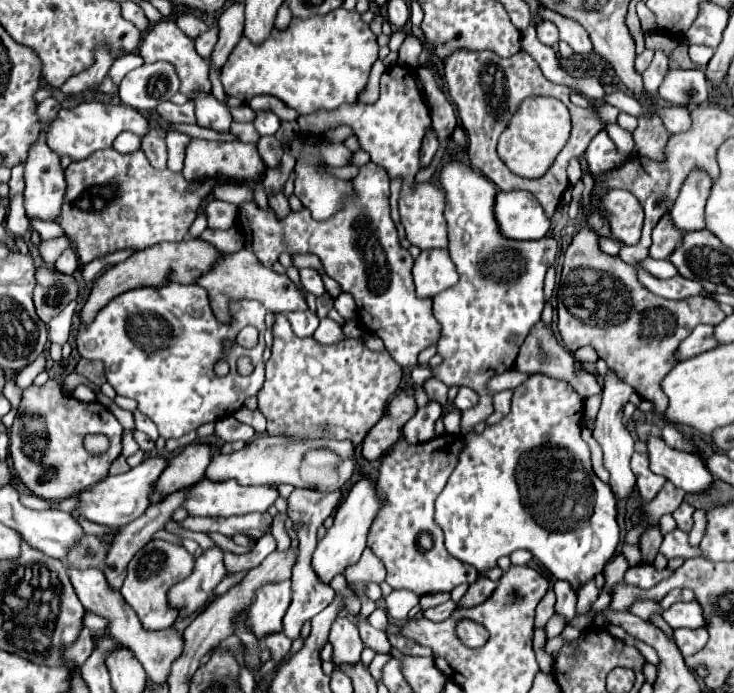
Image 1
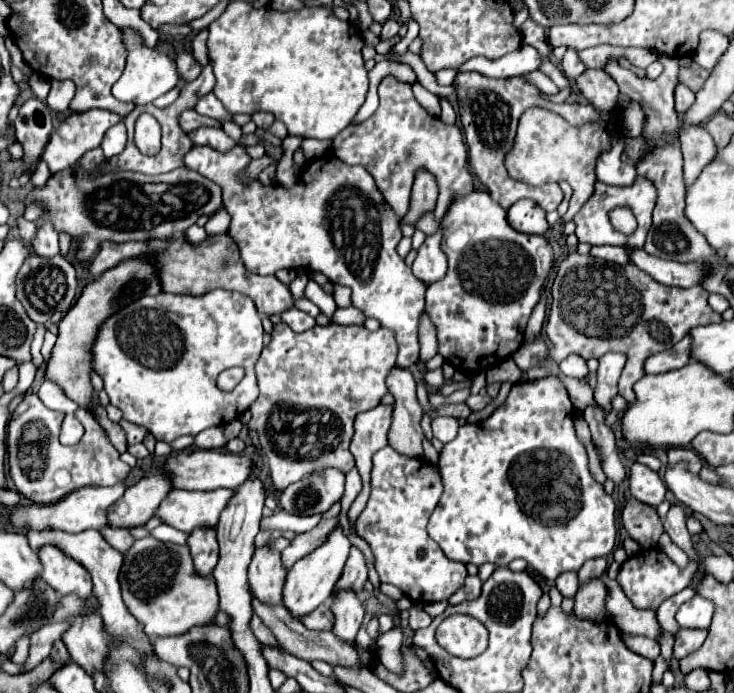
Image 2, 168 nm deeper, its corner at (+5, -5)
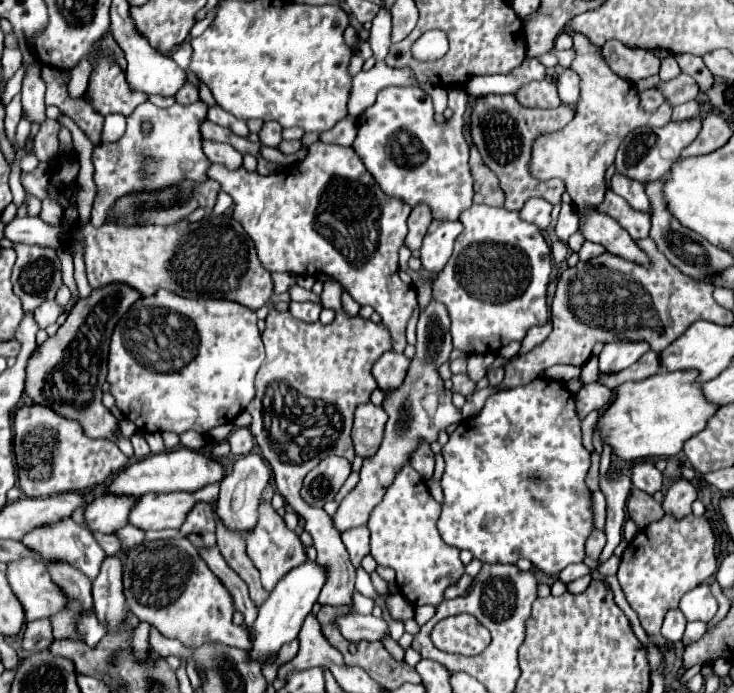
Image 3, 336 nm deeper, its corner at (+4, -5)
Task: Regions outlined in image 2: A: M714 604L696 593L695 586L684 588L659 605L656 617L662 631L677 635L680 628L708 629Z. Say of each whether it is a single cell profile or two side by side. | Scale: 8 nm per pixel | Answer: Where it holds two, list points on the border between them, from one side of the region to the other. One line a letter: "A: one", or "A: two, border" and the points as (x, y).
A: two, border (695, 592), (678, 608), (674, 615), (680, 627)

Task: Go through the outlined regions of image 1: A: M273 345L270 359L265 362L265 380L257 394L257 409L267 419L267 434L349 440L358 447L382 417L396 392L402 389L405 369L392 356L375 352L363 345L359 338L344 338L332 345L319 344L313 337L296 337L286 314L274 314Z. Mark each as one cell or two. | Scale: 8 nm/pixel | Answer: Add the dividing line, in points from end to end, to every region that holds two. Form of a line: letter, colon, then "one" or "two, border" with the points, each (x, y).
A: one

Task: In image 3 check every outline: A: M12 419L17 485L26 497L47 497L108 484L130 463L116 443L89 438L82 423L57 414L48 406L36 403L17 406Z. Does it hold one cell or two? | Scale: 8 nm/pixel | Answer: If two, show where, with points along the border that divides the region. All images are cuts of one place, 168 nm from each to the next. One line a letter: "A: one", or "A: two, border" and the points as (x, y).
A: one

